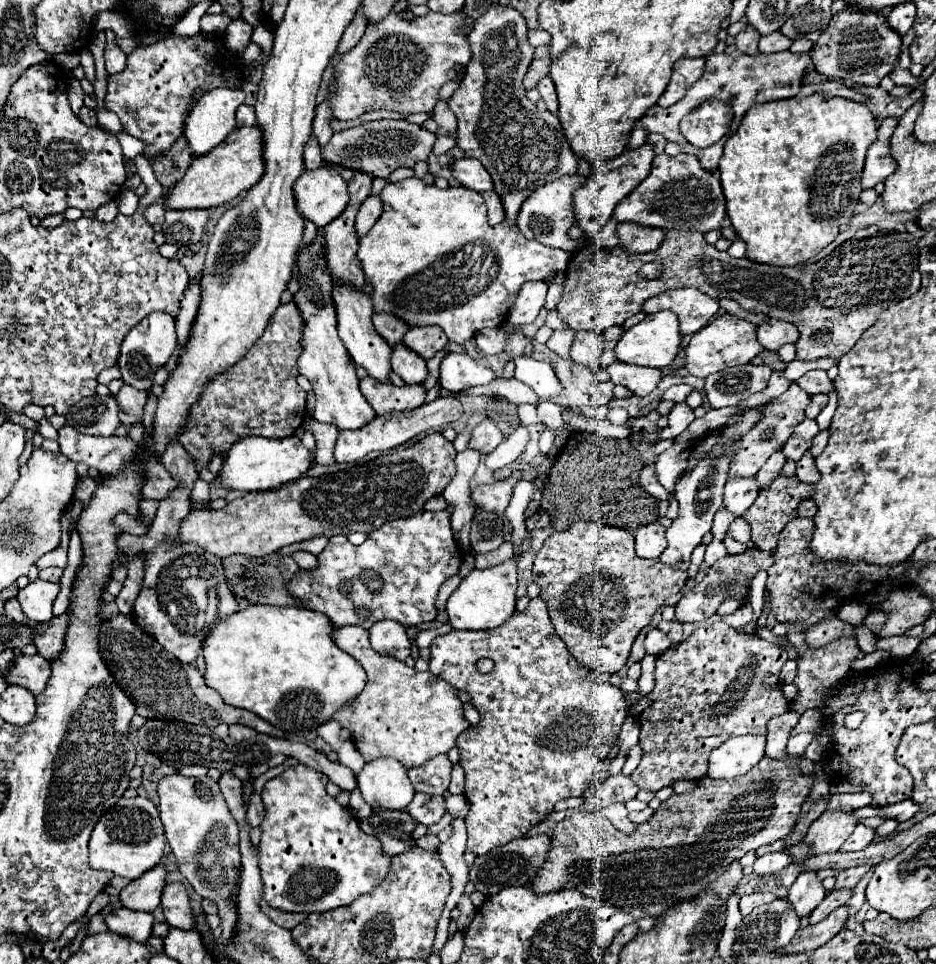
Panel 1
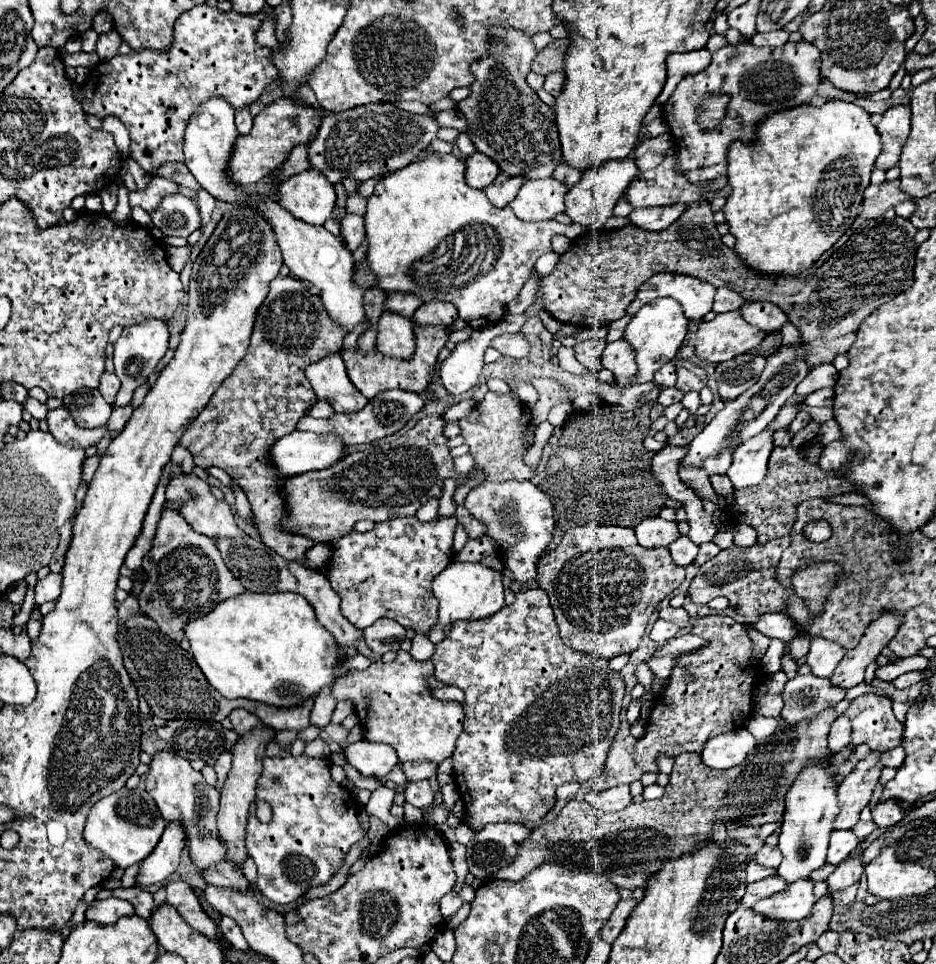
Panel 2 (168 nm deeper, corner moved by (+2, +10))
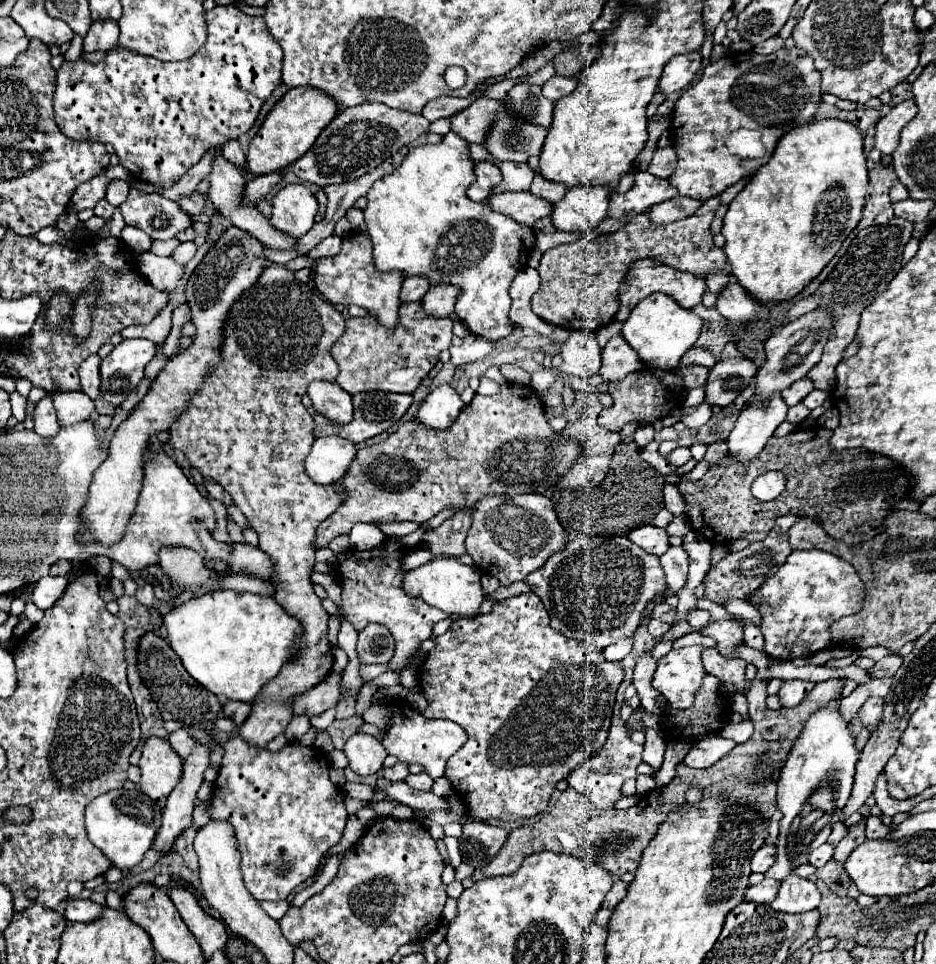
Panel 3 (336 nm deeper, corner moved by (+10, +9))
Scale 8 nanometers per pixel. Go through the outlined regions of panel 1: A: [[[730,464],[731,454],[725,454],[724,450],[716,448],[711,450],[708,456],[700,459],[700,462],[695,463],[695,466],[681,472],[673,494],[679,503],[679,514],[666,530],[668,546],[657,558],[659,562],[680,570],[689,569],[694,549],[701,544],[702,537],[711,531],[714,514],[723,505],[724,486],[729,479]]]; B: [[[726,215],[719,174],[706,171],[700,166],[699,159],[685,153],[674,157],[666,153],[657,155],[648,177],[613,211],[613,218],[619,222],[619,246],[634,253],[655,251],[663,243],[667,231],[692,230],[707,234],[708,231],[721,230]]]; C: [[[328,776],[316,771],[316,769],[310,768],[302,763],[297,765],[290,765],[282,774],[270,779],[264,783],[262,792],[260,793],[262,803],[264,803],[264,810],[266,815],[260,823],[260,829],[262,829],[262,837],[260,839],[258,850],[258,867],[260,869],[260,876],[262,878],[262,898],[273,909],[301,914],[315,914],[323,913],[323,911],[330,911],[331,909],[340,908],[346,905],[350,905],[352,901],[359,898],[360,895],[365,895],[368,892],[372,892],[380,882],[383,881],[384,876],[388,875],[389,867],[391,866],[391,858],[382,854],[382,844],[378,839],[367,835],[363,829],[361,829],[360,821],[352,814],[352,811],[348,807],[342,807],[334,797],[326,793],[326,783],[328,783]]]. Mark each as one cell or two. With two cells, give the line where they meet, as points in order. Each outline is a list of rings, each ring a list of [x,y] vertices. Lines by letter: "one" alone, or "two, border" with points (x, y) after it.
A: one
B: two, border (619, 223), (628, 221), (666, 231)
C: one

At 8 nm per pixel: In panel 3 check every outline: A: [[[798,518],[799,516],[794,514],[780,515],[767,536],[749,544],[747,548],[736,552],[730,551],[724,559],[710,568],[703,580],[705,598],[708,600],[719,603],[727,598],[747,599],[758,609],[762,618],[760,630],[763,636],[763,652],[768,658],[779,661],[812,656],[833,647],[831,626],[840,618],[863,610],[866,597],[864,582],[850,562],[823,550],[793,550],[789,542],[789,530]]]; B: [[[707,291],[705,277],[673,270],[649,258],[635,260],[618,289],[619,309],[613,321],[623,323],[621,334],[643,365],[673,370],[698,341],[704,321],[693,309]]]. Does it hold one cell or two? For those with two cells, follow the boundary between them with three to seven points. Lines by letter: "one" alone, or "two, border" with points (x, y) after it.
A: two, border (793, 551), (776, 571), (747, 598)
B: two, border (692, 309), (683, 307), (667, 293), (655, 291), (647, 295), (623, 323)

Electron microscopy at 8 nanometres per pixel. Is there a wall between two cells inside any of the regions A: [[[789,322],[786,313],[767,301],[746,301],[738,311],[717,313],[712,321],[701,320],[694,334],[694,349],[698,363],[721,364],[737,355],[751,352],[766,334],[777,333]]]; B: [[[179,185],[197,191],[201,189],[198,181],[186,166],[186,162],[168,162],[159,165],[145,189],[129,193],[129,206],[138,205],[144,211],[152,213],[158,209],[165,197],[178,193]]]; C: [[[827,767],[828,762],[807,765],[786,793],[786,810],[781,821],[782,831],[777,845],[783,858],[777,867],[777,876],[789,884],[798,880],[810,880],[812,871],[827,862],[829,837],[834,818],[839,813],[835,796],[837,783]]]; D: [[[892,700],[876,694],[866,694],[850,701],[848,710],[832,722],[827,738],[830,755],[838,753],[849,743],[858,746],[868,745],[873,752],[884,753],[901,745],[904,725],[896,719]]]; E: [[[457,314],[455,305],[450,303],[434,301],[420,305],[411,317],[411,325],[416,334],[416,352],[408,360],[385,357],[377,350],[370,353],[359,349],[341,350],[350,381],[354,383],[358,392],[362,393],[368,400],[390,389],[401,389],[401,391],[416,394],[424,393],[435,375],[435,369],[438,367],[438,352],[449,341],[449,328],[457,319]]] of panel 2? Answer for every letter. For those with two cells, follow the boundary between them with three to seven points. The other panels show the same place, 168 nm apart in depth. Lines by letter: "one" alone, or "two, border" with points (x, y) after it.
A: two, border (739, 310), (739, 313), (748, 322), (766, 333)
B: two, border (153, 177), (162, 176), (173, 180), (178, 185)
C: one
D: two, border (843, 715), (850, 723), (851, 742)
E: two, border (414, 328), (427, 325), (448, 328)

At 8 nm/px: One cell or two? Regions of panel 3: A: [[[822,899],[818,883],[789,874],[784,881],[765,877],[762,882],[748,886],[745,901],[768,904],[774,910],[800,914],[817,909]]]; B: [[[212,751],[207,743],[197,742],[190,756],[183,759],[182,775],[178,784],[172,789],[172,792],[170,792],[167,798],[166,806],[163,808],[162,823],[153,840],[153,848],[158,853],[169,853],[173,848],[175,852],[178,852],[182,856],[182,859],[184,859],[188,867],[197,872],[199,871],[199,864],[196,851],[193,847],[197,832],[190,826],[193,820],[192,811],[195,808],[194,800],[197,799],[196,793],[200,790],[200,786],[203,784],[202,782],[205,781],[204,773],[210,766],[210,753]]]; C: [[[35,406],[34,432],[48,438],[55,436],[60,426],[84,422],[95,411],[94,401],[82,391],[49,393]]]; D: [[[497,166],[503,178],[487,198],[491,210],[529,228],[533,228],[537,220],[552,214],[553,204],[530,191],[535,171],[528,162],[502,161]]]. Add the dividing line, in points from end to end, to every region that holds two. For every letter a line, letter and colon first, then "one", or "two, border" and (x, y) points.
A: two, border (782, 881), (775, 898), (768, 904)
B: two, border (189, 827), (186, 827), (175, 838), (173, 847)
C: two, border (51, 393), (53, 408), (59, 426)
D: two, border (529, 191), (518, 190), (493, 193)

